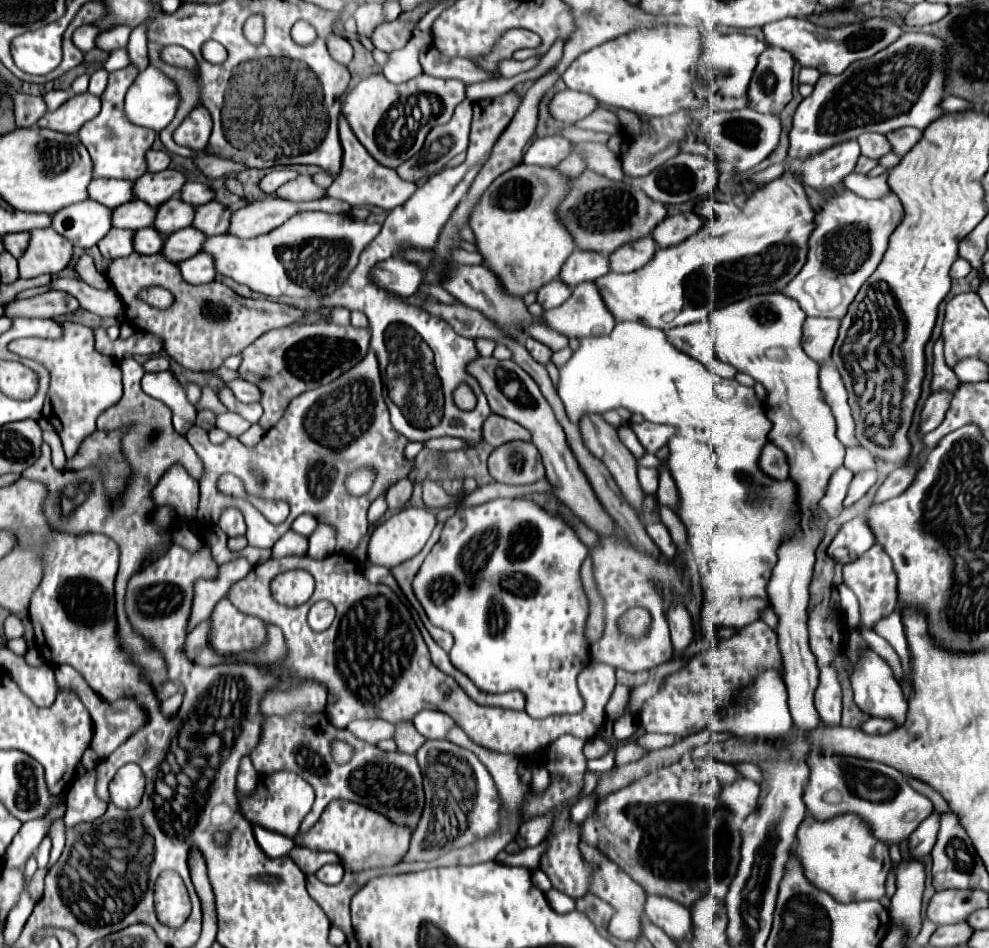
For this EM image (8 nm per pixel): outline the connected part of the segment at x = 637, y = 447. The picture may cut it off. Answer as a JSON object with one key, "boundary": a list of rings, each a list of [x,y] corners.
{"boundary":[[[624,424],[624,426],[620,426],[618,428],[618,436],[620,436],[620,440],[622,440],[622,444],[636,456],[636,458],[640,458],[642,454],[644,454],[644,448],[642,448],[642,444],[640,444],[640,440],[636,438],[636,434]]]}

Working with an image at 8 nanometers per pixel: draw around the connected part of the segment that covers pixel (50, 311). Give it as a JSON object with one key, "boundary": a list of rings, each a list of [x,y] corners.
{"boundary":[[[44,292],[34,298],[16,300],[6,306],[6,316],[28,316],[28,318],[54,318],[68,314],[70,308],[76,310],[80,304],[76,298],[68,296],[66,292]]]}

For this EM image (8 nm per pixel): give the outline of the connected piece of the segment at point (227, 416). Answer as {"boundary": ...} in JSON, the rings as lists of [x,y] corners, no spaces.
{"boundary":[[[228,411],[217,416],[216,426],[226,431],[232,438],[240,438],[250,428],[250,422],[246,422],[238,414]]]}

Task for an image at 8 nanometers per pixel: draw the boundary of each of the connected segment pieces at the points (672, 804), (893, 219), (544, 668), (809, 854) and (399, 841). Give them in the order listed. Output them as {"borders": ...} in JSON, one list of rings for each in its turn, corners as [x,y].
{"borders":[[[[682,758],[600,798],[594,812],[580,824],[580,840],[600,850],[648,894],[668,896],[690,908],[696,900],[712,892],[724,904],[730,884],[716,884],[714,858],[710,848],[704,848],[704,832],[694,832],[694,802],[700,800],[704,782],[717,778],[725,785],[737,777],[732,764]]],[[[840,190],[826,198],[824,208],[816,216],[816,228],[808,242],[808,262],[792,280],[792,284],[788,284],[786,296],[796,298],[806,316],[840,320],[858,294],[860,286],[880,264],[888,248],[888,238],[900,224],[902,216],[902,204],[896,194],[880,200],[864,200],[850,190]]],[[[498,498],[480,508],[458,510],[446,520],[440,540],[426,556],[416,580],[416,598],[432,624],[454,636],[450,660],[482,692],[504,694],[520,690],[526,696],[526,712],[532,718],[554,714],[578,714],[584,700],[576,690],[578,672],[590,662],[584,644],[584,620],[588,600],[580,584],[580,566],[588,548],[566,522],[528,498]]],[[[806,816],[798,828],[798,844],[794,854],[798,854],[804,864],[804,874],[812,884],[832,894],[840,902],[854,900],[880,900],[884,892],[884,882],[890,870],[888,848],[880,844],[872,832],[868,832],[868,824],[864,824],[858,816],[838,816],[836,820],[818,822],[812,816]]],[[[334,800],[308,832],[298,832],[294,836],[294,842],[296,846],[306,846],[310,850],[336,852],[346,872],[362,872],[368,868],[400,864],[410,846],[410,832],[408,828],[396,828],[396,824],[388,824],[384,816],[360,804]]]]}

